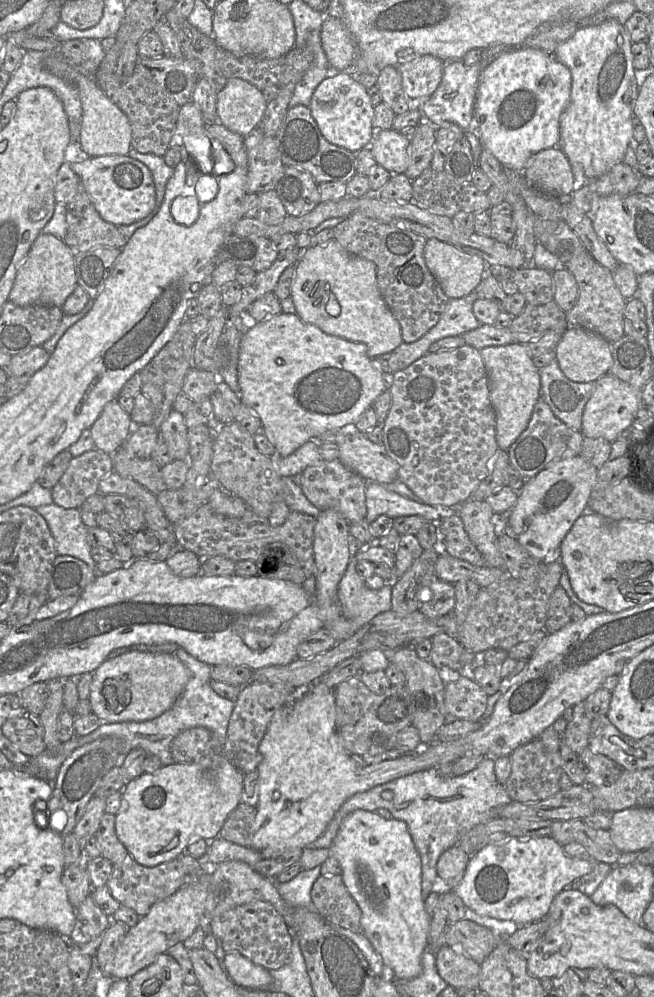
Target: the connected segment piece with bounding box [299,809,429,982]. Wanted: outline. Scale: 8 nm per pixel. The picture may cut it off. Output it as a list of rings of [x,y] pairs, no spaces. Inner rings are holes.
[[[357,809],[348,814],[340,824],[329,849],[303,848],[299,865],[303,870],[321,866],[328,857],[337,859],[342,867],[343,882],[362,912],[363,934],[390,969],[395,981],[418,977],[423,970],[422,955],[428,948],[429,918],[422,895],[422,865],[407,824],[402,820],[385,820],[377,812]]]

